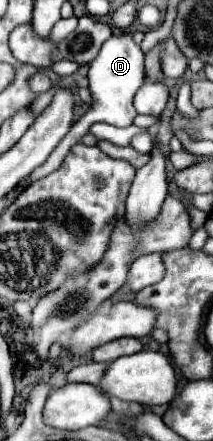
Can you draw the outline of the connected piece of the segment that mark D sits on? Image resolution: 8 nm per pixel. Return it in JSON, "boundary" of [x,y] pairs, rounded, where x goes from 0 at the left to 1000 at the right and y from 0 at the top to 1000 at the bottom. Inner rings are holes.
{"boundary":[[[563,77],[563,82],[526,82],[479,100],[479,113],[460,118],[460,127],[423,141],[423,159],[413,159],[413,181],[423,181],[423,204],[441,218],[441,236],[423,240],[423,249],[329,290],[329,299],[310,304],[310,313],[291,313],[291,322],[254,336],[254,345],[235,349],[235,358],[169,381],[131,404],[113,404],[122,417],[150,417],[244,390],[263,390],[291,376],[291,363],[310,358],[310,349],[329,345],[329,336],[347,327],[376,322],[376,313],[413,299],[413,290],[441,277],[498,277],[526,286],[610,286],[638,249],[620,240],[629,213],[648,209],[648,200],[676,190],[685,181],[685,154],[676,154],[676,118],[657,113],[657,104],[620,91],[610,77]]]}

